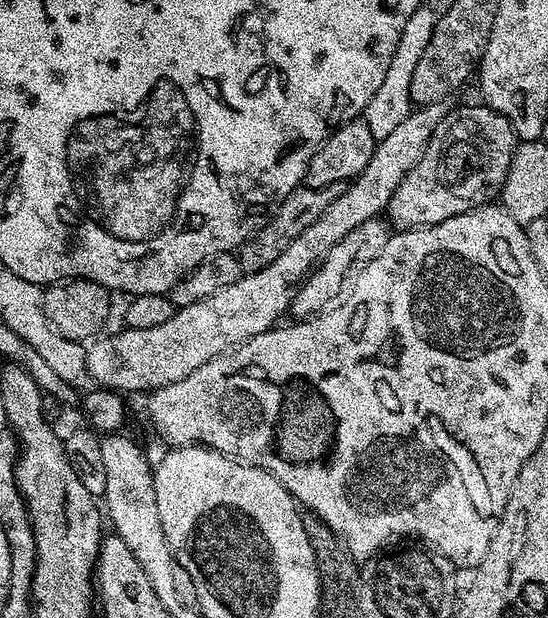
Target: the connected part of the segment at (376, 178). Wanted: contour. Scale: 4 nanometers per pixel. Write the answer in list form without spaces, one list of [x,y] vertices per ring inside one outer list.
[[[446,101],[434,102],[428,106],[412,109],[411,114],[405,116],[405,120],[401,120],[401,124],[397,124],[397,128],[390,136],[376,141],[373,160],[369,160],[369,164],[365,164],[363,171],[344,189],[348,190],[344,194],[337,195],[332,202],[330,199],[324,205],[321,213],[308,221],[305,232],[298,234],[283,249],[281,256],[277,256],[277,260],[273,260],[273,264],[261,268],[261,272],[246,274],[241,280],[237,280],[193,304],[178,307],[173,317],[165,320],[165,324],[157,324],[157,328],[141,328],[140,330],[123,328],[120,329],[120,334],[111,334],[108,338],[96,337],[86,347],[88,375],[94,381],[96,378],[99,381],[96,383],[102,387],[110,388],[116,392],[159,390],[163,386],[173,384],[177,380],[197,372],[197,368],[201,368],[201,364],[211,362],[214,358],[220,358],[223,354],[234,350],[235,347],[248,342],[253,336],[261,336],[265,331],[272,329],[282,319],[279,317],[290,308],[291,297],[295,294],[295,285],[297,288],[303,279],[315,269],[323,255],[329,252],[329,248],[333,248],[333,244],[337,244],[337,240],[345,240],[345,236],[349,236],[349,232],[353,232],[353,228],[357,228],[357,224],[365,224],[365,220],[378,218],[386,211],[393,192],[397,190],[401,180],[405,180],[405,176],[417,164],[417,160],[421,160],[421,156],[429,144],[429,136],[433,136],[433,128],[437,128],[437,124],[441,124],[448,109]]]

